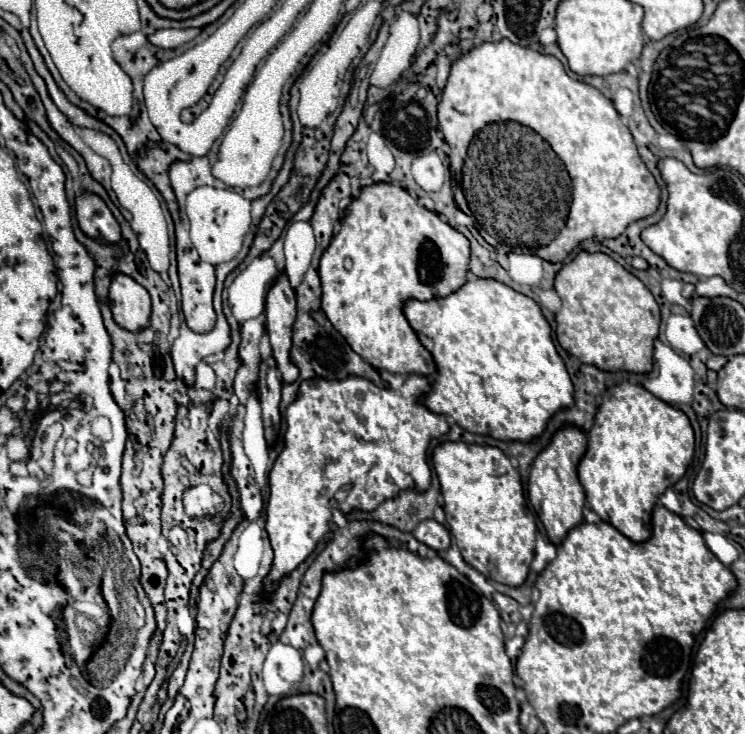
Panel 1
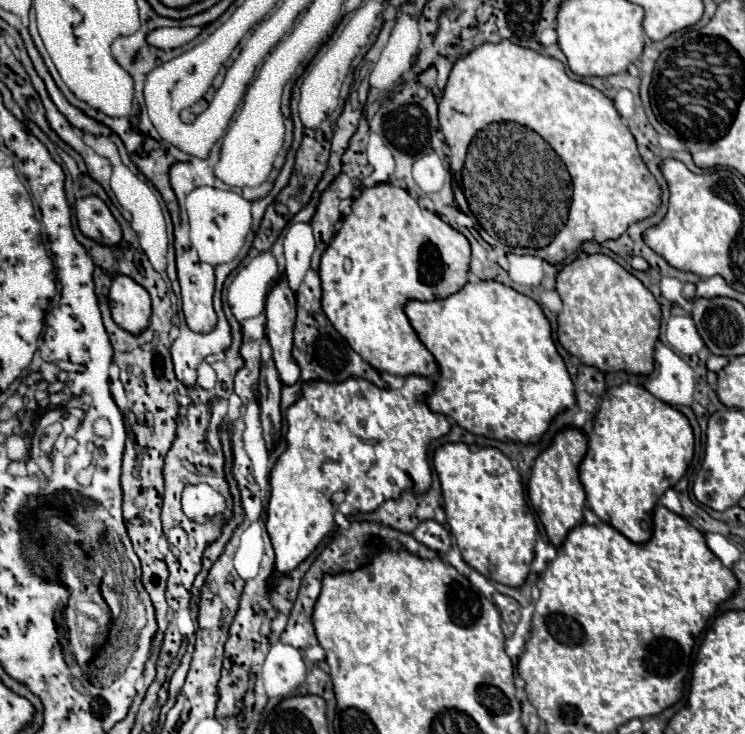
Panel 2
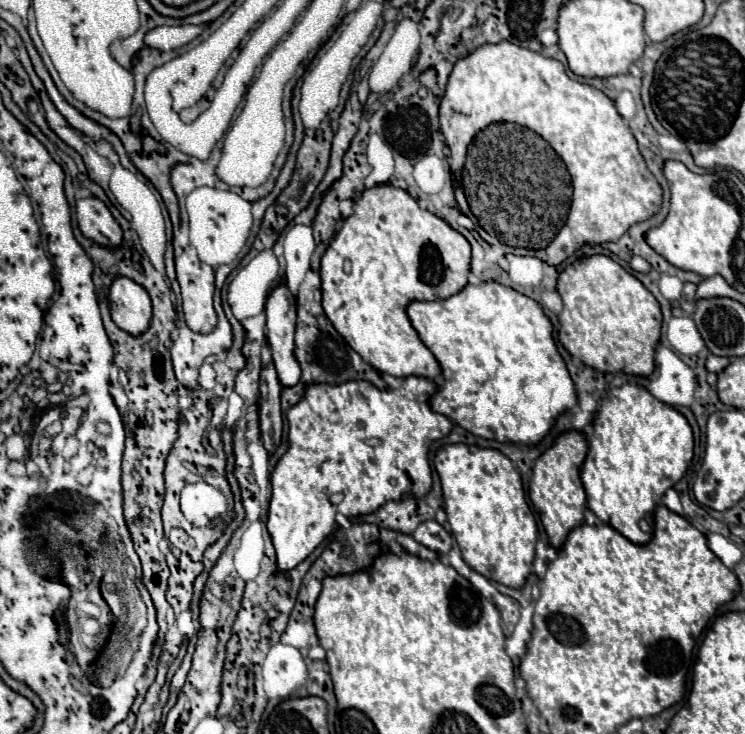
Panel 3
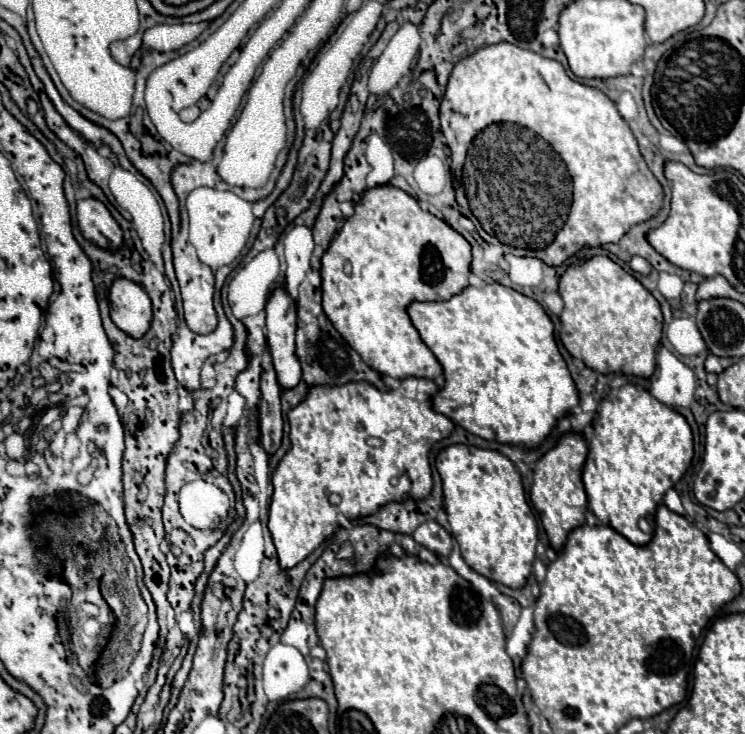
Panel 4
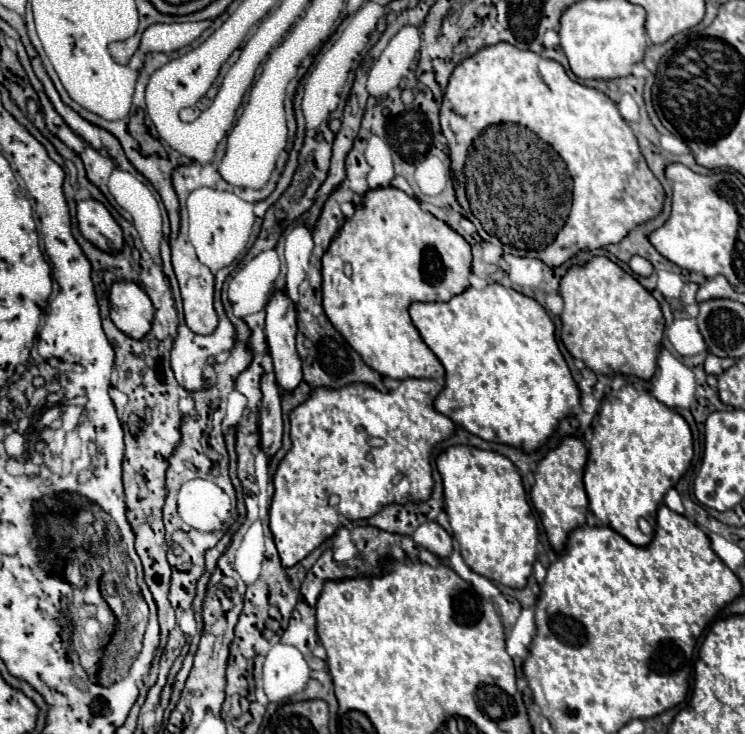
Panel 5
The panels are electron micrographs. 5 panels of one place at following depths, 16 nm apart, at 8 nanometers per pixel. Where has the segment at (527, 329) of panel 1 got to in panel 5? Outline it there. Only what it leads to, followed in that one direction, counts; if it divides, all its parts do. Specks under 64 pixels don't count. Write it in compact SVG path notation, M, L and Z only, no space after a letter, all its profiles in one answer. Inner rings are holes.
M490 284L484 290L468 288L450 302L414 302L410 318L446 368L446 388L434 400L434 408L470 434L524 452L536 452L554 434L560 420L574 416L574 408L580 404L580 390L558 348L556 326L534 298L502 284Z

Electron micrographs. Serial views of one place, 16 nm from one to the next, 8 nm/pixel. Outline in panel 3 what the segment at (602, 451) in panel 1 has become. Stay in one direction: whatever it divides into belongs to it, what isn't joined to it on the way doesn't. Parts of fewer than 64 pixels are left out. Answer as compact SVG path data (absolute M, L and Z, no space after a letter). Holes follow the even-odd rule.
M634 384L612 388L602 398L588 456L582 464L588 508L632 544L646 544L652 534L642 532L638 522L642 518L652 522L664 492L684 476L694 454L692 450L692 428L678 410Z

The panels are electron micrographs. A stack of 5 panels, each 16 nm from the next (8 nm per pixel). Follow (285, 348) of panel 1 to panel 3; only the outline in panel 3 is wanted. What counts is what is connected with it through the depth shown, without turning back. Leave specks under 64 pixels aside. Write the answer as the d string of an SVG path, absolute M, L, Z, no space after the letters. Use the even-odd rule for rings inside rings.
M286 284L272 290L266 302L266 338L272 350L272 360L278 380L284 388L300 382L300 364L294 356L294 330L296 330L296 300Z

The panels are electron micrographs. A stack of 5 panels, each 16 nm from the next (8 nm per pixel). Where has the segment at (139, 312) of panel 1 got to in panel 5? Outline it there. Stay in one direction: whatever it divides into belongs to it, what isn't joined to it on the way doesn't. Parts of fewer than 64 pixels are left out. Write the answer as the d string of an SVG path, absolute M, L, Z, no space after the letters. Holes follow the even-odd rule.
M116 282L110 290L110 318L126 336L142 340L152 328L154 308L138 284Z

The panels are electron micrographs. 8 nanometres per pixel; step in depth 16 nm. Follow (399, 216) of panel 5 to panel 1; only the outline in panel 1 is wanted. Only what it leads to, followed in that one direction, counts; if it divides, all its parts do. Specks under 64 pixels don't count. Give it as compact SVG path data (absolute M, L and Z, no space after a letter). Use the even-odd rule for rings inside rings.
M378 182L352 200L350 214L322 254L322 310L350 348L376 370L432 378L434 358L408 324L402 306L410 298L434 300L460 290L468 262L470 242L464 234L422 208L404 188Z

